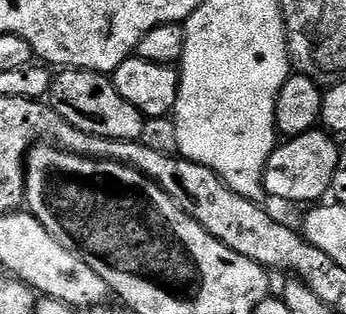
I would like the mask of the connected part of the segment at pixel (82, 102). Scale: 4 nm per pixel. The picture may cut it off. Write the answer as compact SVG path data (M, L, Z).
M69 68L59 74L61 76L57 75L53 79L46 100L62 119L70 122L70 126L74 126L86 134L94 134L111 140L140 141L142 138L142 126L146 117L140 113L138 106L130 106L130 102L126 102L126 98L122 98L122 94L118 94L118 90L112 84L111 75L103 72L91 72L85 68Z

